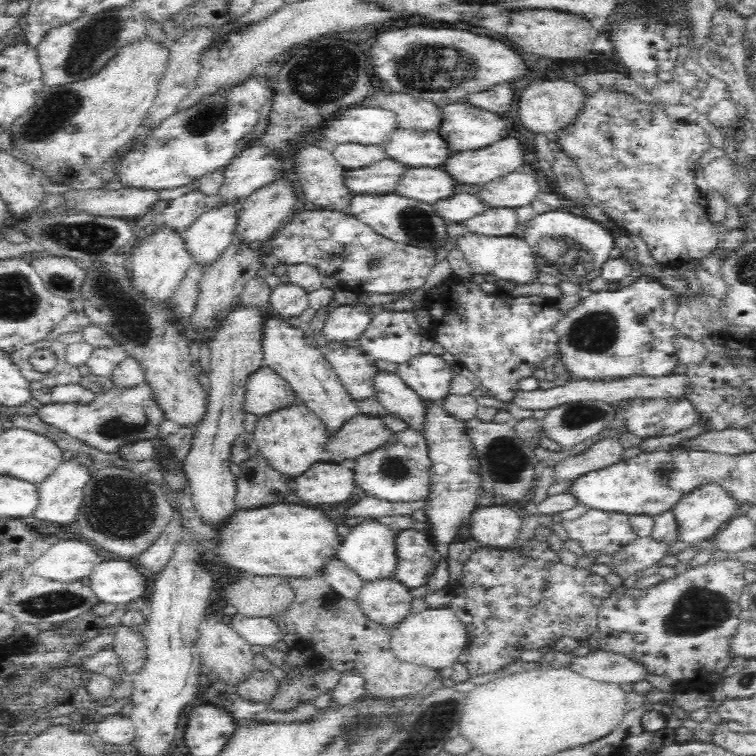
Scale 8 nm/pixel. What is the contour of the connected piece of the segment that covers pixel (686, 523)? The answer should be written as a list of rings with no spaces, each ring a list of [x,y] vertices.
[[[706,482],[687,492],[672,510],[680,527],[680,541],[700,543],[710,541],[722,526],[737,516],[740,513],[740,504],[723,484]]]

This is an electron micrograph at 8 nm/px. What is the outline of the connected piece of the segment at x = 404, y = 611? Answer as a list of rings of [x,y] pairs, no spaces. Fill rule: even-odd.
[[[378,580],[365,584],[356,601],[372,622],[391,629],[412,613],[414,600],[400,582]]]

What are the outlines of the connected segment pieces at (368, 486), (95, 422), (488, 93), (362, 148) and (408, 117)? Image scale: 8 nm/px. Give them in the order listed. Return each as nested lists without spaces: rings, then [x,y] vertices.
[[[415,426],[394,433],[383,447],[360,456],[350,465],[355,474],[359,494],[390,502],[415,502],[429,496],[430,471],[433,464],[425,436],[422,430]]]
[[[146,382],[122,388],[112,385],[94,396],[94,400],[88,404],[45,404],[38,407],[36,414],[46,424],[67,432],[72,438],[105,455],[117,454],[122,447],[146,440],[158,441],[159,430],[165,420],[164,411],[155,399],[153,388]]]
[[[501,83],[488,89],[479,89],[478,92],[473,91],[472,94],[462,97],[462,100],[458,102],[502,114],[502,112],[514,109],[516,98],[517,96],[512,94],[508,83]]]
[[[339,144],[332,148],[333,157],[345,171],[368,167],[384,159],[384,151],[377,144]]]
[[[375,89],[370,98],[364,98],[359,105],[382,108],[394,113],[394,122],[402,129],[416,128],[438,133],[438,126],[442,120],[441,106],[436,106],[422,97],[411,97],[406,93],[386,94]]]

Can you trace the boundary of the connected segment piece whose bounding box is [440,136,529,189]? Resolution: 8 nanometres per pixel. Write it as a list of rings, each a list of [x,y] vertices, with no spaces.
[[[509,136],[480,150],[450,153],[440,168],[451,177],[452,183],[456,184],[457,189],[466,189],[460,188],[460,186],[466,186],[466,184],[486,184],[510,172],[527,168],[529,165],[524,162],[523,154],[520,142],[514,136]]]

